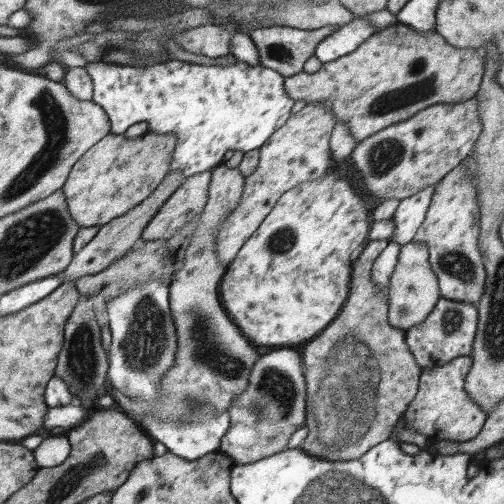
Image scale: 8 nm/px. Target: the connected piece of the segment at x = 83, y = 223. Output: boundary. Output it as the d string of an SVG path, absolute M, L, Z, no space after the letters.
M146 132L144 136L134 138L134 140L128 140L124 134L107 134L75 162L72 172L61 188L66 196L68 212L78 222L79 226L84 228L101 227L113 218L126 214L148 198L164 180L170 170L174 147L176 147L176 136L174 134Z

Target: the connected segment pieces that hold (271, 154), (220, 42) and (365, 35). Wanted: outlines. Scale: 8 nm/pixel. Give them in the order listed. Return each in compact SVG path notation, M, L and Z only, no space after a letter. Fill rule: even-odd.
M308 102L300 112L292 113L286 124L280 126L259 148L258 166L253 174L245 178L244 192L238 206L222 222L216 234L216 255L220 264L227 267L234 260L248 237L252 236L286 191L300 182L316 180L330 170L330 137L336 123L336 116L330 108L324 108L318 102Z
M205 24L184 31L179 46L190 54L218 58L229 54L230 39L232 32L227 27Z
M356 18L322 39L316 45L315 57L323 63L335 61L354 52L373 34L374 24L366 22L364 18Z

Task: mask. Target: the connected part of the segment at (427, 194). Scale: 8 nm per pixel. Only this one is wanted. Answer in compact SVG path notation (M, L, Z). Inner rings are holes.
M436 183L399 201L392 218L396 223L396 230L394 230L394 236L390 241L396 241L401 245L413 241L414 235L426 218L426 212L428 212L428 206L432 202L435 188Z

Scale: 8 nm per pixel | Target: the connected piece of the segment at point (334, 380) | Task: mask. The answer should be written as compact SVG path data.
M368 241L368 244L364 247L362 253L353 261L352 272L350 274L350 295L348 296L347 302L341 309L341 312L337 315L337 318L320 334L316 335L310 340L306 346L304 346L304 352L302 352L302 363L304 366L304 376L307 386L307 416L306 423L308 427L308 436L301 444L301 450L308 452L310 455L315 455L316 458L336 458L337 460L357 460L363 454L366 454L373 446L384 442L388 439L390 434L398 423L399 419L408 410L408 405L418 392L420 384L420 375L422 374L420 366L412 356L409 350L408 343L406 342L405 336L406 331L399 330L398 328L392 327L389 323L388 312L389 304L387 298L382 291L379 291L377 284L372 281L372 266L374 261L380 256L380 253L384 250L387 242L381 241Z

